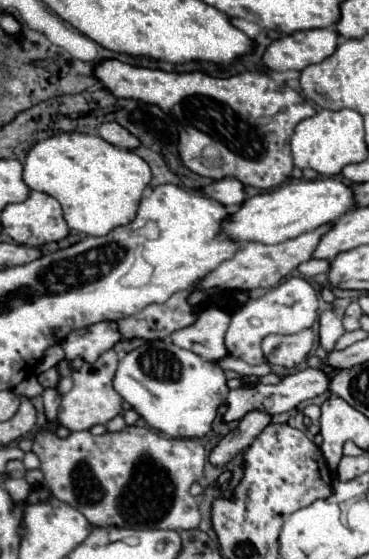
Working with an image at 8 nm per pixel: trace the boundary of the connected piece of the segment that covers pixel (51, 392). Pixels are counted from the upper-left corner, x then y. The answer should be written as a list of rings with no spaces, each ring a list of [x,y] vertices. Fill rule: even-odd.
[[[46,388],[44,394],[42,394],[42,398],[44,398],[44,410],[46,410],[48,420],[56,422],[56,414],[58,414],[58,406],[60,406],[62,396],[58,394],[56,388]]]

